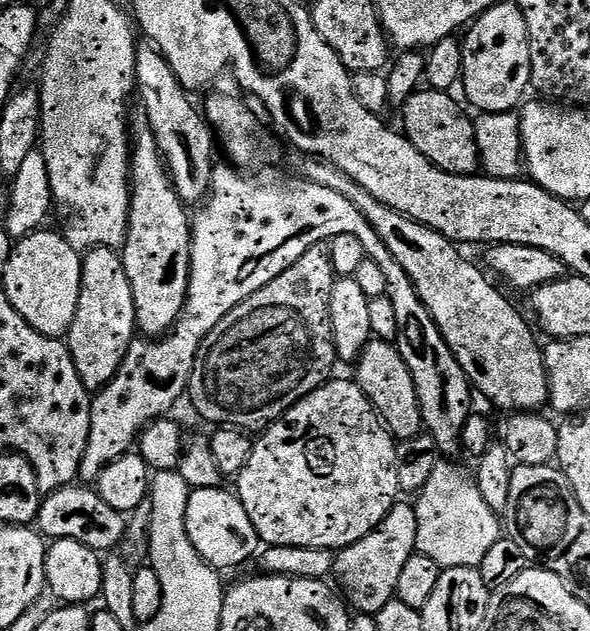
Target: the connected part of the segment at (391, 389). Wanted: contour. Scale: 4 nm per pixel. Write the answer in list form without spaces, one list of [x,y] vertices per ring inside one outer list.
[[[372,339],[358,358],[358,368],[357,383],[360,390],[369,398],[379,414],[379,419],[386,424],[388,432],[396,441],[414,440],[420,435],[424,431],[421,406],[417,402],[413,374],[409,374],[409,366],[405,366],[398,347],[385,340]]]

